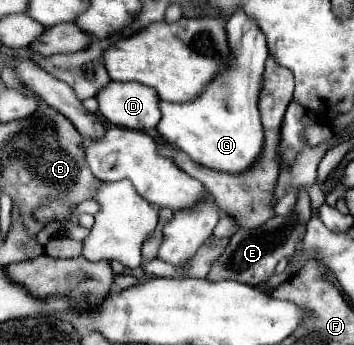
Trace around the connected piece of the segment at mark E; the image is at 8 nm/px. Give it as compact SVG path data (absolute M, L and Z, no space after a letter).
M305 189L299 191L295 213L291 215L277 215L269 219L265 225L259 229L239 229L231 239L229 245L225 247L223 255L213 263L207 279L235 279L239 283L259 287L267 281L267 277L275 271L275 265L279 263L281 257L291 257L297 249L297 243L301 235L305 233L305 223L311 219L311 209L309 209L309 195Z

